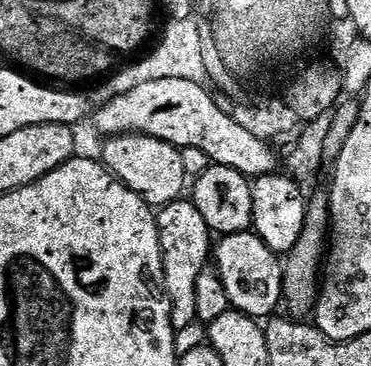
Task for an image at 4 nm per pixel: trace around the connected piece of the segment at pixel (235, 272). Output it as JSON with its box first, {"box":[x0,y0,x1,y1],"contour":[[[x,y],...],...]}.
{"box":[212,230,282,318],"contour":[[[247,230],[221,237],[213,249],[212,264],[224,282],[224,290],[228,290],[233,311],[255,318],[270,318],[277,313],[274,311],[282,304],[282,260],[257,232]]]}

